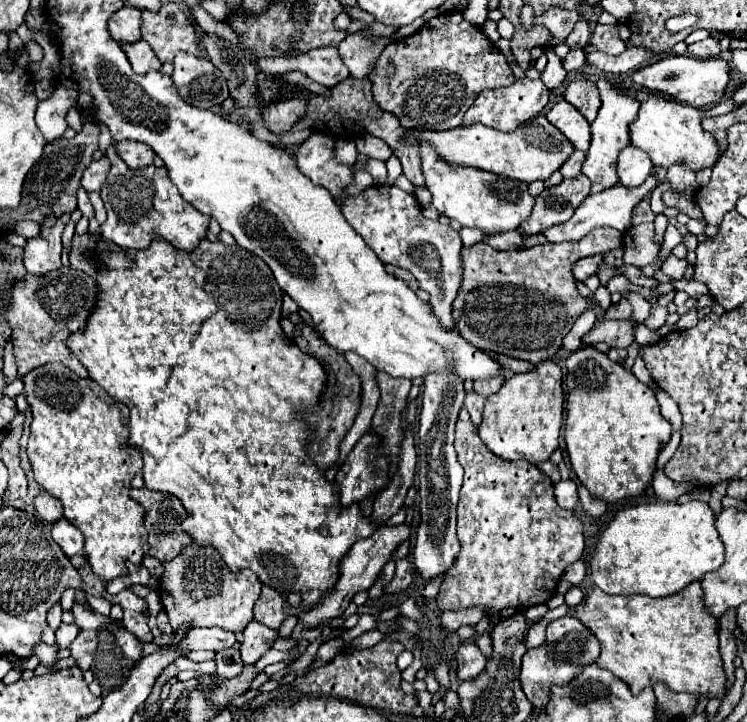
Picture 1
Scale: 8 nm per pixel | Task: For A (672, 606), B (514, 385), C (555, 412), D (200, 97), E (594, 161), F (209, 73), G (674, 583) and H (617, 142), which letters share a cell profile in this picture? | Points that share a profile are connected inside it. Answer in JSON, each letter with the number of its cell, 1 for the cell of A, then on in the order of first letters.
{"A":1,"B":2,"C":2,"D":3,"E":4,"F":3,"G":5,"H":4}

